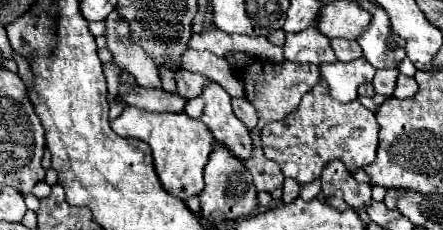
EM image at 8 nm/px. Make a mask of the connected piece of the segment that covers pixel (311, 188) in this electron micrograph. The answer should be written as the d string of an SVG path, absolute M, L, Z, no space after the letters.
M317 179L317 181L311 181L311 183L307 183L307 185L301 185L301 189L299 189L299 197L303 197L303 201L311 201L311 199L315 199L315 195L321 191L321 181Z

